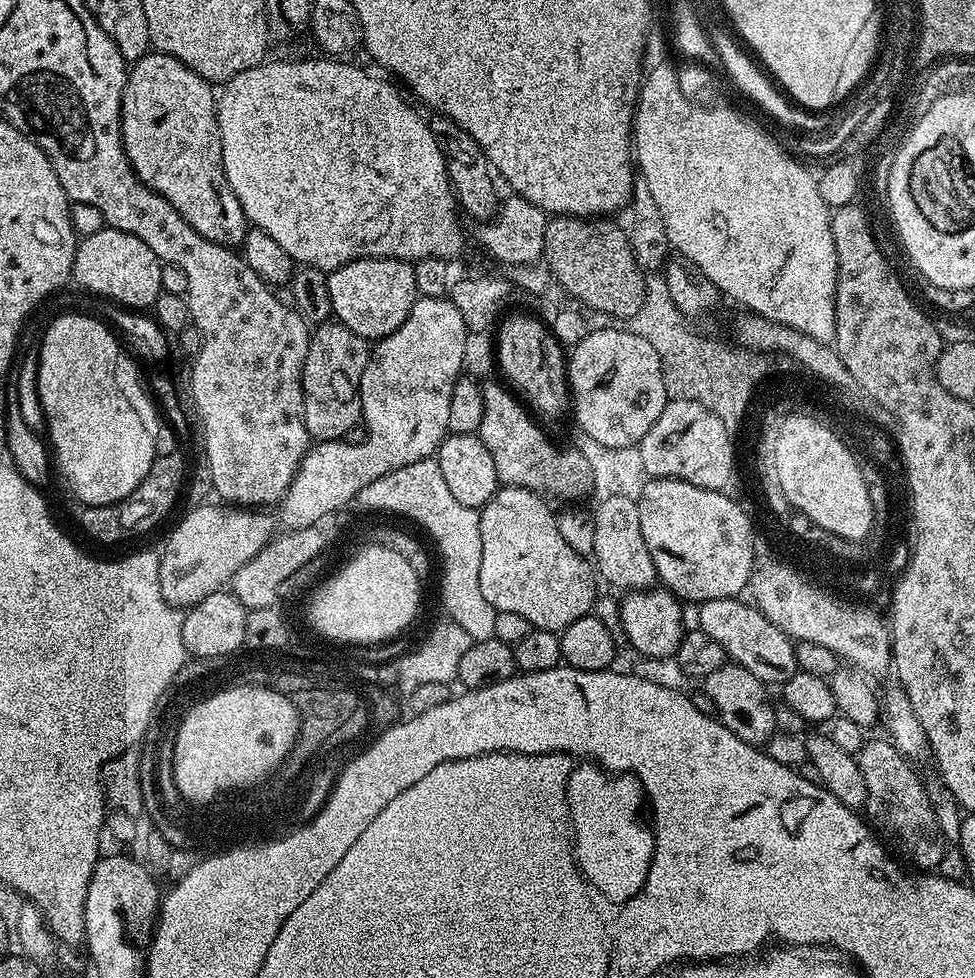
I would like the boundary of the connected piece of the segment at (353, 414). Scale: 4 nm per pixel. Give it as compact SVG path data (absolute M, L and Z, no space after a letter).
M339 322L319 325L311 333L304 363L304 421L313 441L343 441L346 430L361 423L360 383L369 355L369 341Z

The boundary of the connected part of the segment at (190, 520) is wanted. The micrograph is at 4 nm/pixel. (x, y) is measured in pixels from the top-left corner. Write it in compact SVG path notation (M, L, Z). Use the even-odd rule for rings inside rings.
M205 502L186 511L169 534L164 552L159 553L162 598L174 608L190 609L202 602L202 598L227 589L236 571L273 539L272 520L264 513L267 511L215 503Z

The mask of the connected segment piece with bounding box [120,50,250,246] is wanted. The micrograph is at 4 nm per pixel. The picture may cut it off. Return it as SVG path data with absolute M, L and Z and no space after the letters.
M149 51L147 56L131 65L128 80L124 83L124 100L120 103L120 139L124 141L124 152L137 178L151 192L166 198L166 202L170 202L170 206L174 206L174 210L178 210L178 214L182 214L182 218L186 218L202 238L240 246L250 225L224 173L222 142L216 121L218 100L214 92L212 96L212 91L214 88L209 81L194 74L194 70L187 68L178 58L164 52Z

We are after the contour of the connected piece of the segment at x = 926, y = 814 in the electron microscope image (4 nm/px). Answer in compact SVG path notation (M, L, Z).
M868 738L861 746L856 761L866 782L868 799L866 813L868 812L869 816L867 819L881 833L884 831L888 835L887 847L905 865L913 864L913 866L908 865L913 869L939 869L936 867L944 860L944 832L940 829L936 808L932 805L932 800L928 797L919 774L911 768L909 758L904 756L888 738L883 740Z

